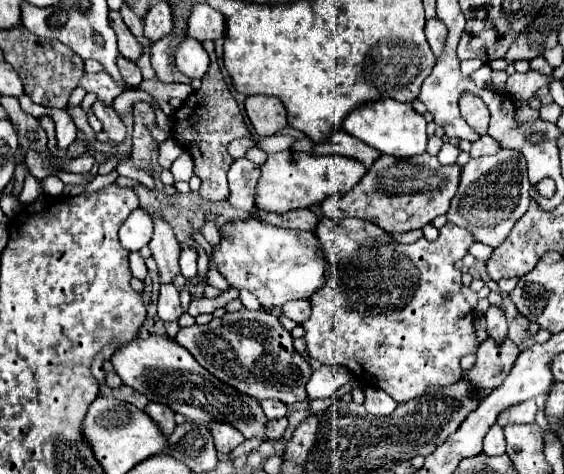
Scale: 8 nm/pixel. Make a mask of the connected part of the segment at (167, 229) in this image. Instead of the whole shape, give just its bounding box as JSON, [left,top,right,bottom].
[150,217,182,283]

